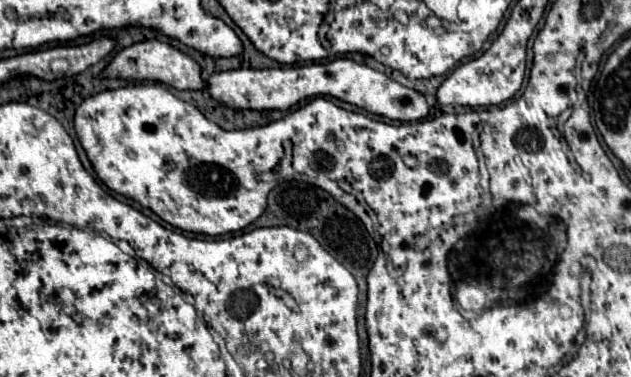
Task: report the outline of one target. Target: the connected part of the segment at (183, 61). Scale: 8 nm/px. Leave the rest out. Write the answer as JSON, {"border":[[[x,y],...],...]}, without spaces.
{"border":[[[147,39],[141,43],[133,43],[131,47],[125,47],[117,53],[117,57],[109,63],[109,67],[103,71],[105,77],[123,77],[123,79],[149,79],[159,81],[165,85],[171,85],[175,89],[207,89],[207,81],[201,77],[201,65],[189,57],[187,53],[175,49],[169,43],[163,43],[159,39]]]}

